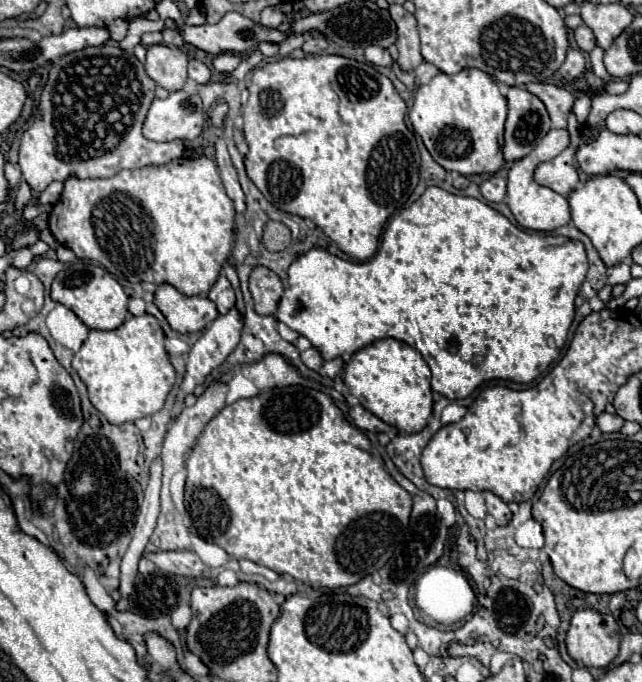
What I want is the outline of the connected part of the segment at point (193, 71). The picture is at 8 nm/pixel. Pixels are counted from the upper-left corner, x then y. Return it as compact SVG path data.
M189 60L189 78L197 84L207 84L211 80L211 70L201 60Z

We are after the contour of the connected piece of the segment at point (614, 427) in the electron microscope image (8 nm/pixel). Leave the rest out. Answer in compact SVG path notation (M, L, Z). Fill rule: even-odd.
M603 412L597 418L597 426L601 428L601 432L619 432L623 424L625 424L623 418L619 418L617 414L609 414L609 412Z

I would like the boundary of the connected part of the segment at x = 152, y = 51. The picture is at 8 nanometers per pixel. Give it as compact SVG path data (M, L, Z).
M155 44L147 48L145 72L155 84L163 86L169 92L181 90L187 80L187 54L179 48L165 44Z

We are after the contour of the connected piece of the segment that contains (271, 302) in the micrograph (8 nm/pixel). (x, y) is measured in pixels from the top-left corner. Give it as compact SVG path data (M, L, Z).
M255 266L249 276L249 290L255 300L257 314L275 314L279 298L283 296L283 284L273 270L265 266Z

